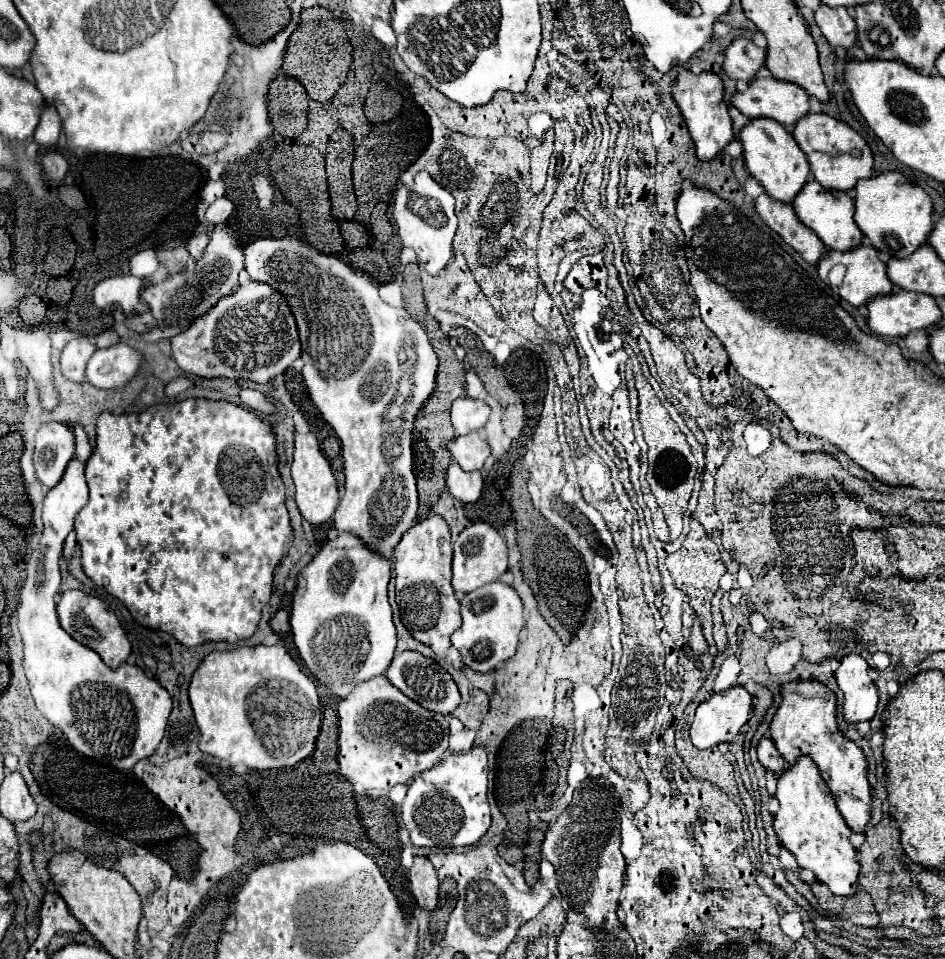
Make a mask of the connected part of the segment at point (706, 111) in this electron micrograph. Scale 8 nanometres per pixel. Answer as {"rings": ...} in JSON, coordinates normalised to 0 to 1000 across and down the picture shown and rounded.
{"rings":[[[720,71],[715,83],[709,88],[711,104],[720,113],[724,129],[726,129],[726,133],[730,138],[732,148],[734,148],[737,163],[741,167],[753,167],[777,144],[775,127],[772,127],[772,121],[770,121],[770,113],[768,113],[768,108],[764,104],[764,96],[766,96],[764,83],[753,75],[734,77],[734,75],[726,73],[726,71]]]}

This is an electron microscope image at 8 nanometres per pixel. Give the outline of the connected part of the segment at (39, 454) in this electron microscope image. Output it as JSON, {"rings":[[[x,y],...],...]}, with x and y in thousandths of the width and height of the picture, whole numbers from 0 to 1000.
{"rings":[[[49,440],[38,450],[36,488],[38,498],[55,509],[66,498],[66,492],[78,475],[78,453],[66,440]]]}

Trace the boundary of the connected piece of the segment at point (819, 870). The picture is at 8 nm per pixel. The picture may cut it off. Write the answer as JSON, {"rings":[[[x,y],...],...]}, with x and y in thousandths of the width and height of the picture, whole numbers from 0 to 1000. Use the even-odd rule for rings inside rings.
{"rings":[[[849,788],[842,797],[832,801],[823,809],[823,824],[819,830],[825,838],[819,849],[819,868],[823,870],[825,880],[842,893],[847,905],[857,905],[863,918],[872,920],[883,932],[904,932],[908,928],[906,916],[910,905],[906,899],[906,886],[897,876],[899,863],[891,855],[861,792],[857,788]]]}

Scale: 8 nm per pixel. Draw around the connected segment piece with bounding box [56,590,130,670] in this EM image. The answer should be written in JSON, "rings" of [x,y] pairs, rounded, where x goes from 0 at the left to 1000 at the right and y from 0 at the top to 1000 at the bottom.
{"rings":[[[70,615],[63,619],[59,636],[61,636],[66,655],[85,672],[102,678],[112,694],[123,699],[129,690],[133,690],[133,686],[138,684],[138,667],[133,659],[129,657],[123,640],[116,638],[114,632],[106,624],[97,619],[89,619],[87,615]]]}

